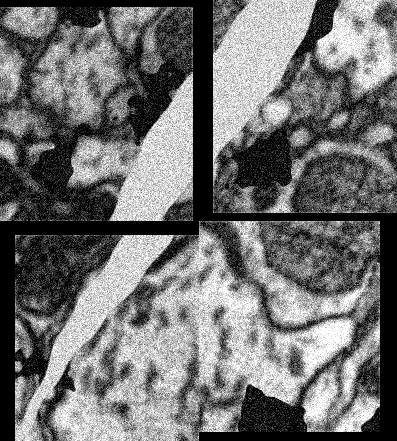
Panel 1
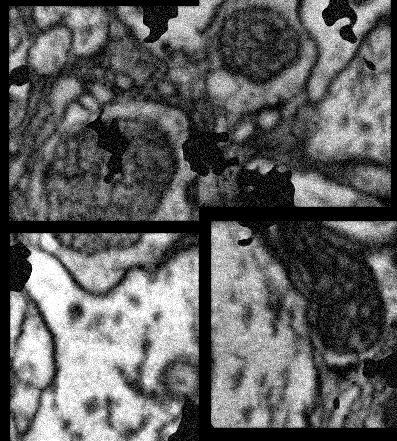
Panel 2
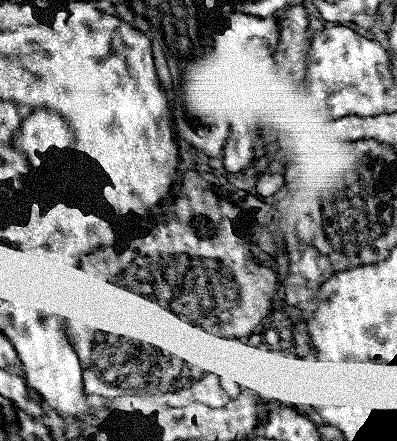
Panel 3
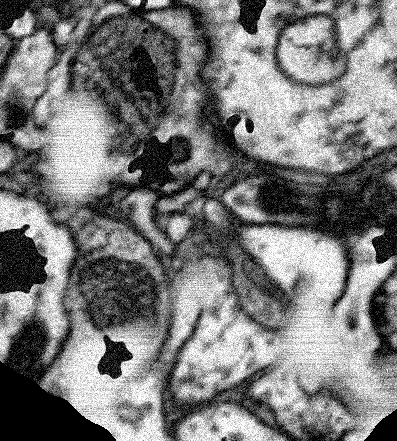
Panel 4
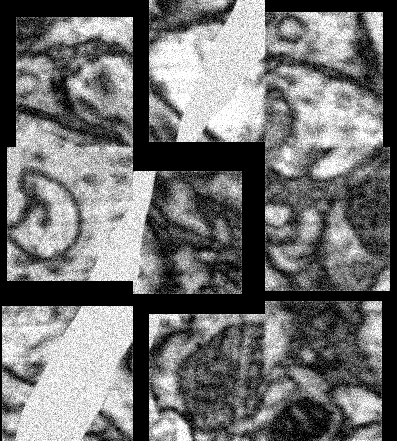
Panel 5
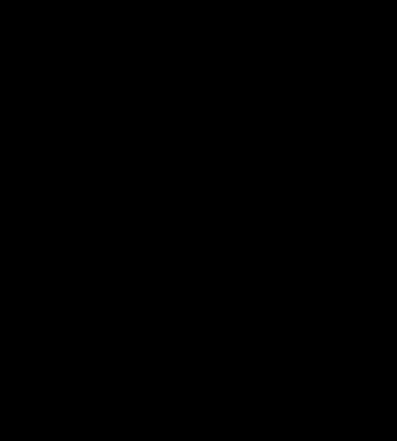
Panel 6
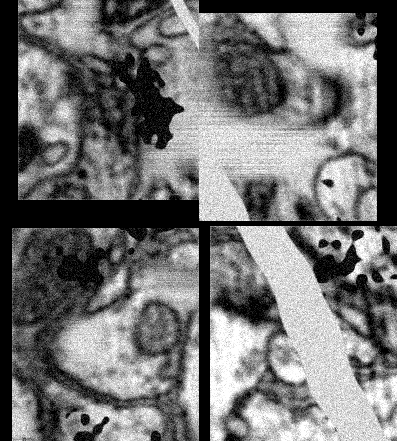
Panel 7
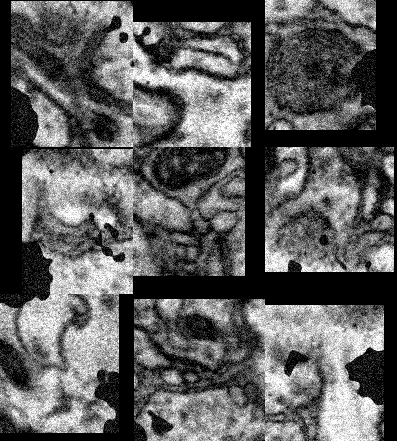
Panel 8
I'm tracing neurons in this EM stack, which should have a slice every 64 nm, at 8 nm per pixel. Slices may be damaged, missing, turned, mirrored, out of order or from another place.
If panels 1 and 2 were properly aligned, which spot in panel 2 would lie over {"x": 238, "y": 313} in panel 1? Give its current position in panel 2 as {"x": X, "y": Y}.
{"x": 140, "y": 299}

